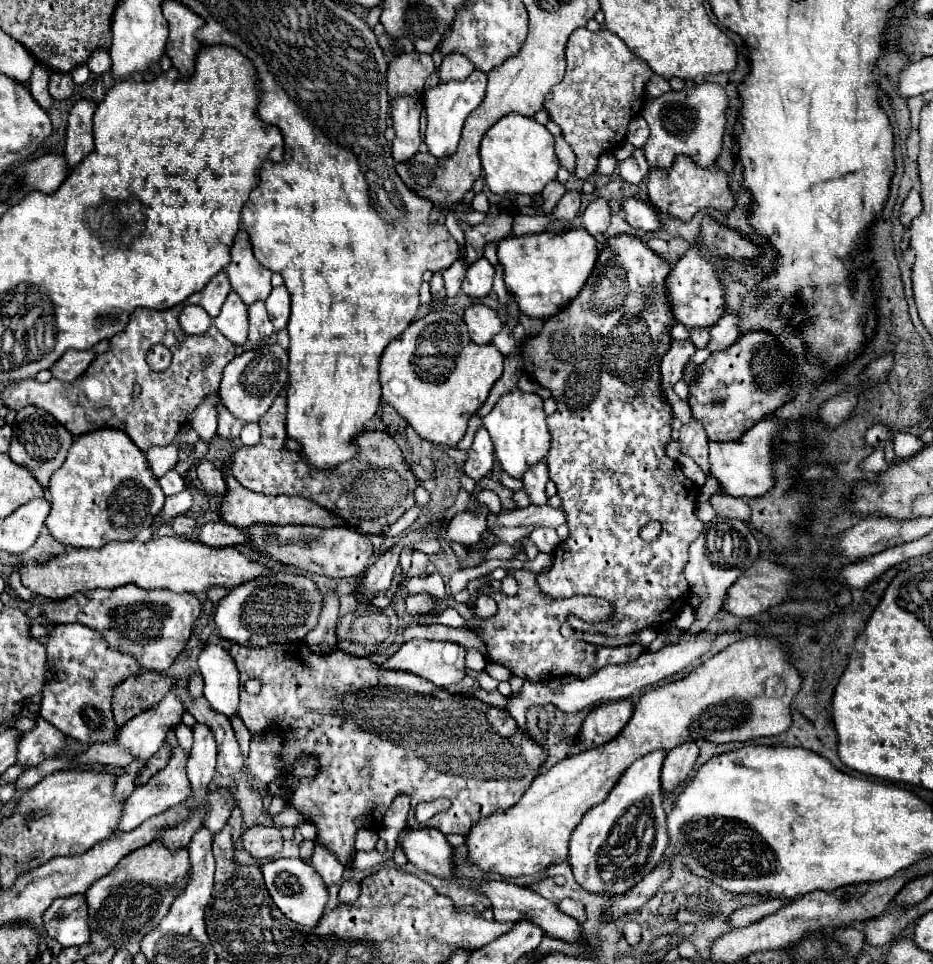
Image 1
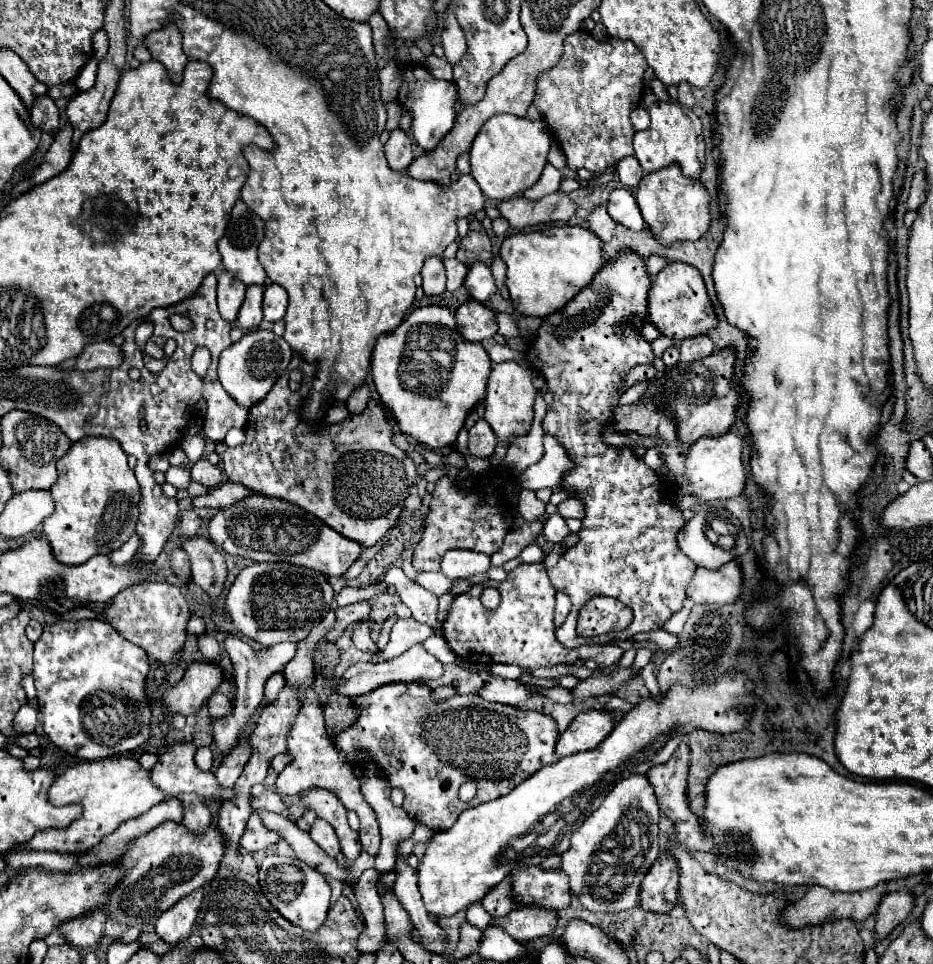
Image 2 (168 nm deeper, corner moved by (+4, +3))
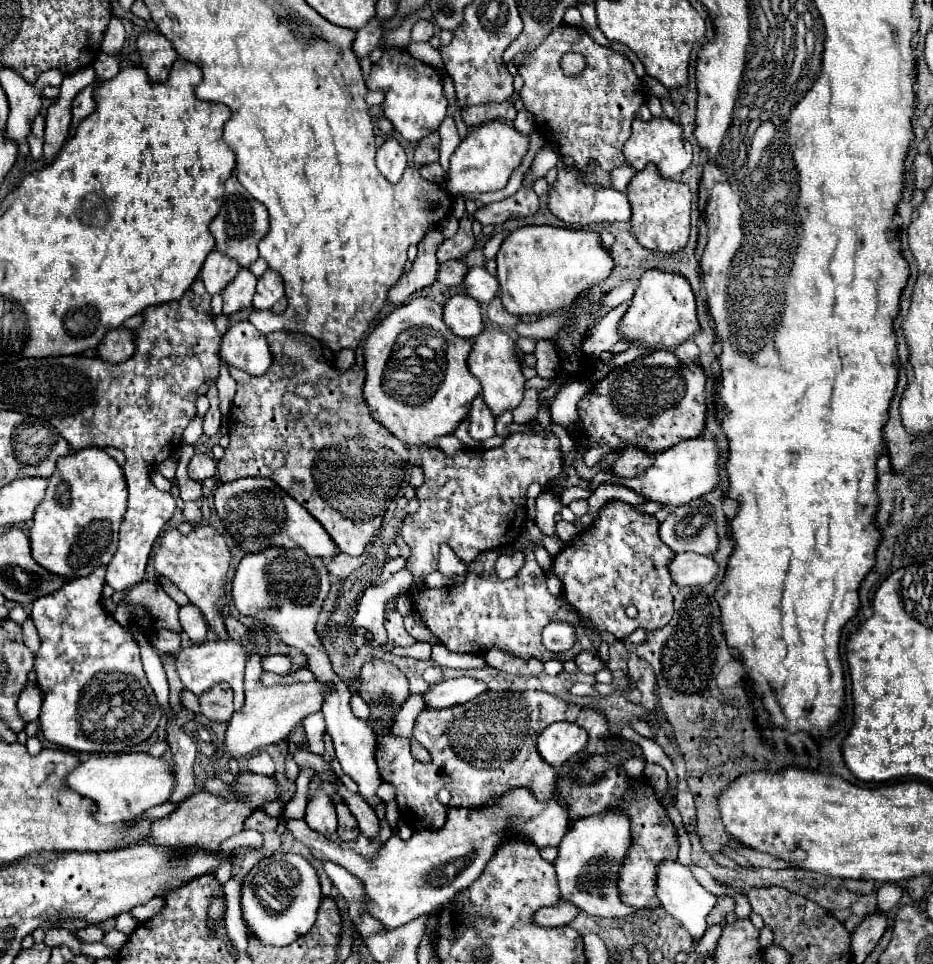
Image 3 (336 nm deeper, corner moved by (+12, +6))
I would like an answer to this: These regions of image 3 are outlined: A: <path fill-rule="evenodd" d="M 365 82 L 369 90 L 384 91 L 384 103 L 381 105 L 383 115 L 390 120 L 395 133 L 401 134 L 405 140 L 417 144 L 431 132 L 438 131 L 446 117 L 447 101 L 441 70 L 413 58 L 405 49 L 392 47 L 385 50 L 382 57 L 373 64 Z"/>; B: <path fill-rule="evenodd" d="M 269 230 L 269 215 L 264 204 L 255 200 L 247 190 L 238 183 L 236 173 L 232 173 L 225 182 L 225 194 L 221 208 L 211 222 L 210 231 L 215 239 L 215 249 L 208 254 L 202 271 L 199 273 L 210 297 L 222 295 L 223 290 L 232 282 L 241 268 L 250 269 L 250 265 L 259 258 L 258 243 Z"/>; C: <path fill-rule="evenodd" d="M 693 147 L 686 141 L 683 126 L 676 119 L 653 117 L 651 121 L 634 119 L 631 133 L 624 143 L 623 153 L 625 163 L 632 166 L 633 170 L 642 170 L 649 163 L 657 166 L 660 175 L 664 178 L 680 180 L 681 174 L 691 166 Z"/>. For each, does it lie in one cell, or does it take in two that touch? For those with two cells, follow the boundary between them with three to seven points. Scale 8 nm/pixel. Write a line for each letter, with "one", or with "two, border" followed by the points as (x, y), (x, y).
A: one
B: two, border (215, 249), (233, 259), (240, 268)
C: one

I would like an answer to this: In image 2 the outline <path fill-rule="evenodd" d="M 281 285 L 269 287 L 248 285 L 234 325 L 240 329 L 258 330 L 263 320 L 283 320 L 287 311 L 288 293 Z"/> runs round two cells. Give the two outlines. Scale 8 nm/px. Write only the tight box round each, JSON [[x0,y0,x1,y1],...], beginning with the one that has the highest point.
[[263,283,288,323],[234,285,265,330]]

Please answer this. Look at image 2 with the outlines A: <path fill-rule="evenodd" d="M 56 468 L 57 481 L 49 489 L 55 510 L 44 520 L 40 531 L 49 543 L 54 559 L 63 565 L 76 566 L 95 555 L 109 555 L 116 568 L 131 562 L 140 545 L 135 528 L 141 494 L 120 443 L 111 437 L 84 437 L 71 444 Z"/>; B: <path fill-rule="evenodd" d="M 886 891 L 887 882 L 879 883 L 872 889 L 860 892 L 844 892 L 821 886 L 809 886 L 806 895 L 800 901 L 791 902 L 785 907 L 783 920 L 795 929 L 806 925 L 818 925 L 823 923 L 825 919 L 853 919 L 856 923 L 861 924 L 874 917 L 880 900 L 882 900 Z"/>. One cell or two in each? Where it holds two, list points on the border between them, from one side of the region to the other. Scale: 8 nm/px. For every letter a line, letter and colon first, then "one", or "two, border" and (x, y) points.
A: two, border (134, 535), (132, 534), (116, 550), (112, 550), (108, 554)
B: one

